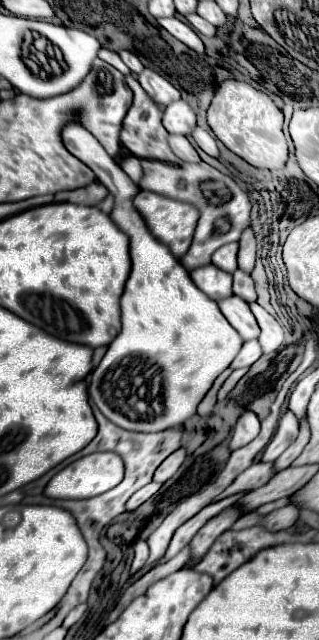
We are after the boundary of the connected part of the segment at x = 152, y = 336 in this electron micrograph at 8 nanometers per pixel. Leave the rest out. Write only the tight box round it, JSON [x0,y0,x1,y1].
[60,124,244,432]

